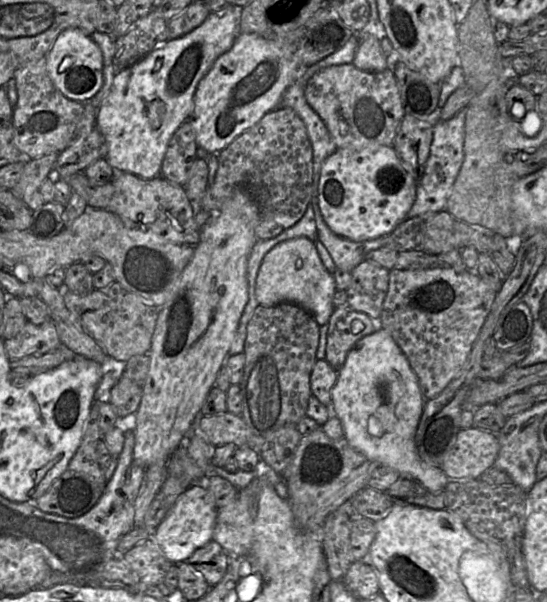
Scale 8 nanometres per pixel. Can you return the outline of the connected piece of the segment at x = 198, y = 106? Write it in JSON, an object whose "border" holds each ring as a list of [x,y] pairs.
{"border":[[[238,33],[233,46],[231,49],[224,54],[220,55],[209,71],[204,75],[204,77],[199,81],[196,91],[193,96],[193,108],[188,117],[188,121],[192,126],[195,132],[196,144],[199,147],[202,147],[207,152],[218,153],[223,150],[225,147],[230,145],[238,136],[243,132],[254,126],[258,123],[261,118],[268,112],[276,109],[281,102],[282,96],[285,90],[292,85],[299,77],[305,73],[306,67],[302,65],[297,65],[295,62],[292,62],[290,59],[287,59],[284,53],[272,42],[266,38],[258,36],[256,34],[247,34],[247,33]]]}

